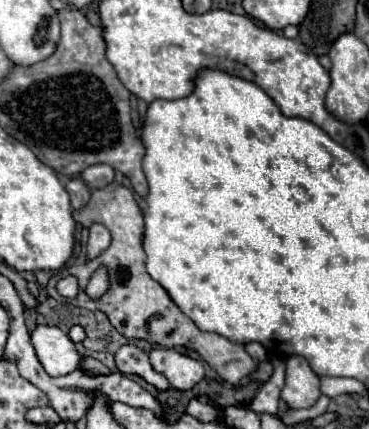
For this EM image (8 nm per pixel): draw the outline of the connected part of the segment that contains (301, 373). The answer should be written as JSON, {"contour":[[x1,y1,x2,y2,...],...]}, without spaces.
{"contour":[[291,355,287,359,287,377,281,391,281,399,289,407,311,407,321,397,319,375,311,369,307,359,301,355]]}

